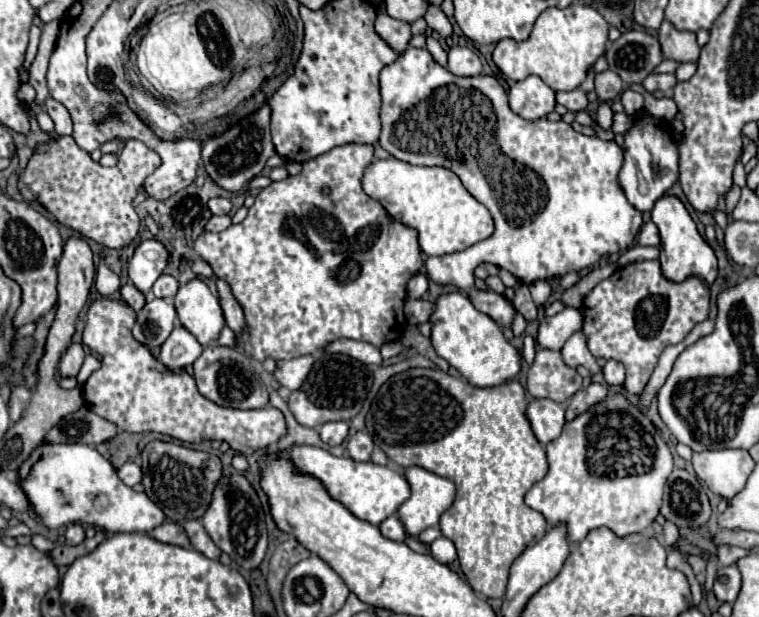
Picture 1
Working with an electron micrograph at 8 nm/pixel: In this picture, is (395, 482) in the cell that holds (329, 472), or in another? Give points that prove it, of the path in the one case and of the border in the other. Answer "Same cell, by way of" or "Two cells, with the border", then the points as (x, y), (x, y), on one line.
Same cell, by way of (360, 497)

